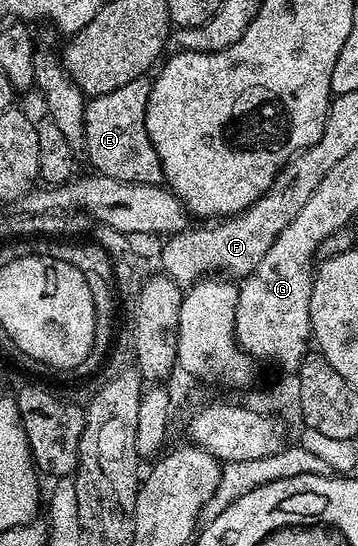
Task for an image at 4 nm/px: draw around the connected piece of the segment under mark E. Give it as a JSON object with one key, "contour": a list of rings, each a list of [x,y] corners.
{"contour":[[[148,77],[131,80],[115,92],[90,97],[85,104],[85,145],[83,153],[89,157],[92,169],[98,174],[120,182],[134,182],[148,186],[162,185],[161,161],[147,136],[145,113],[153,87]]]}

